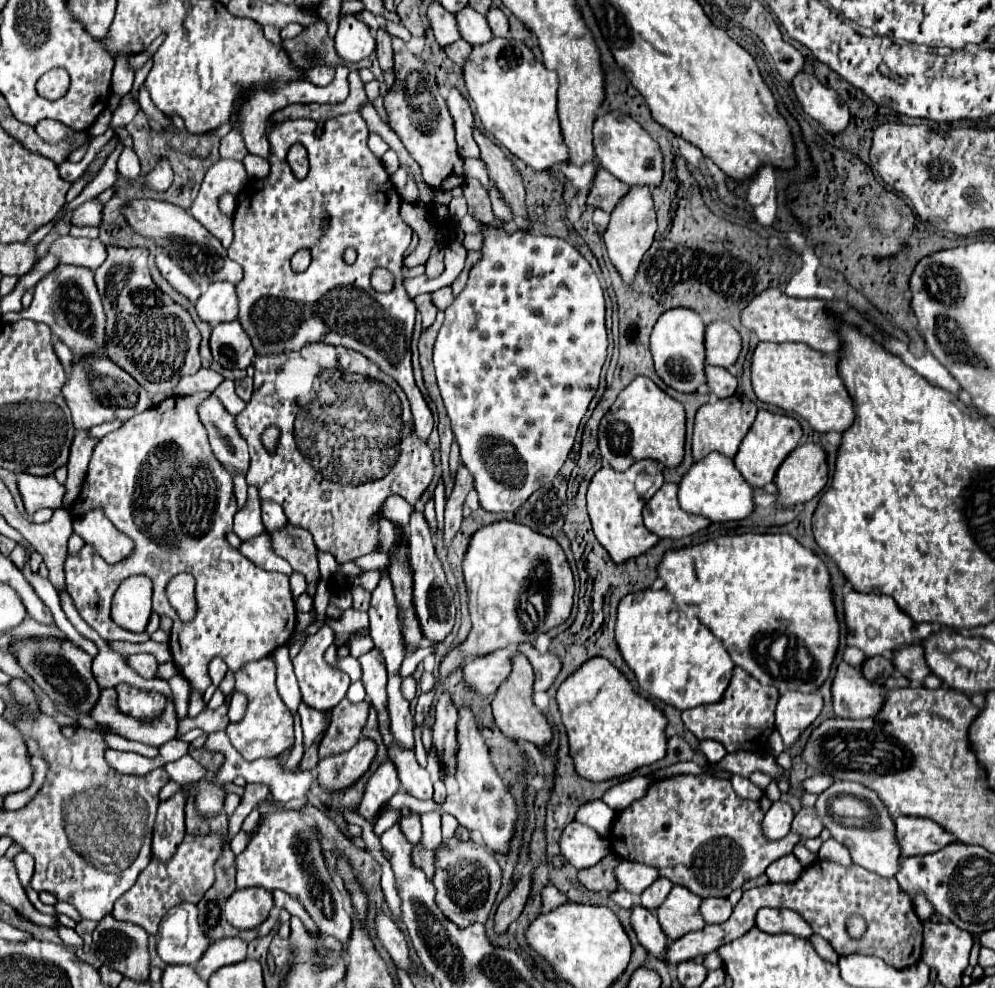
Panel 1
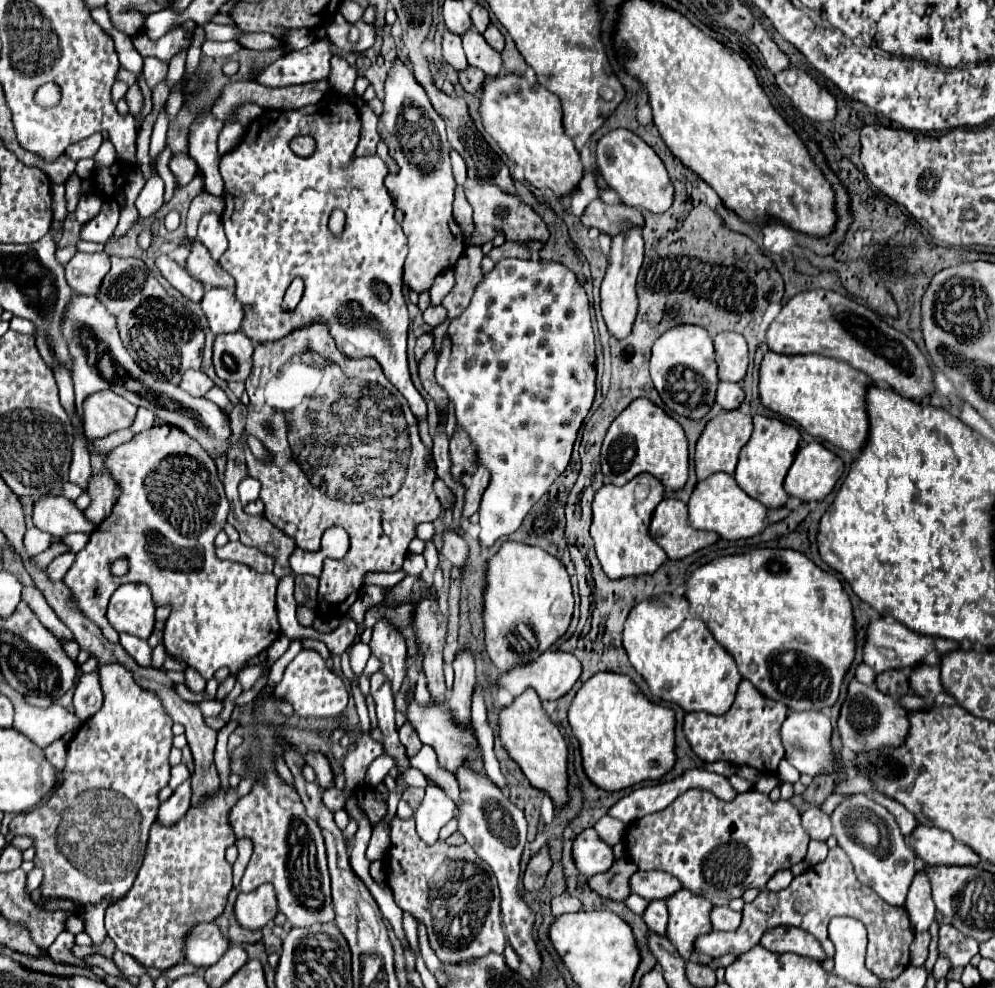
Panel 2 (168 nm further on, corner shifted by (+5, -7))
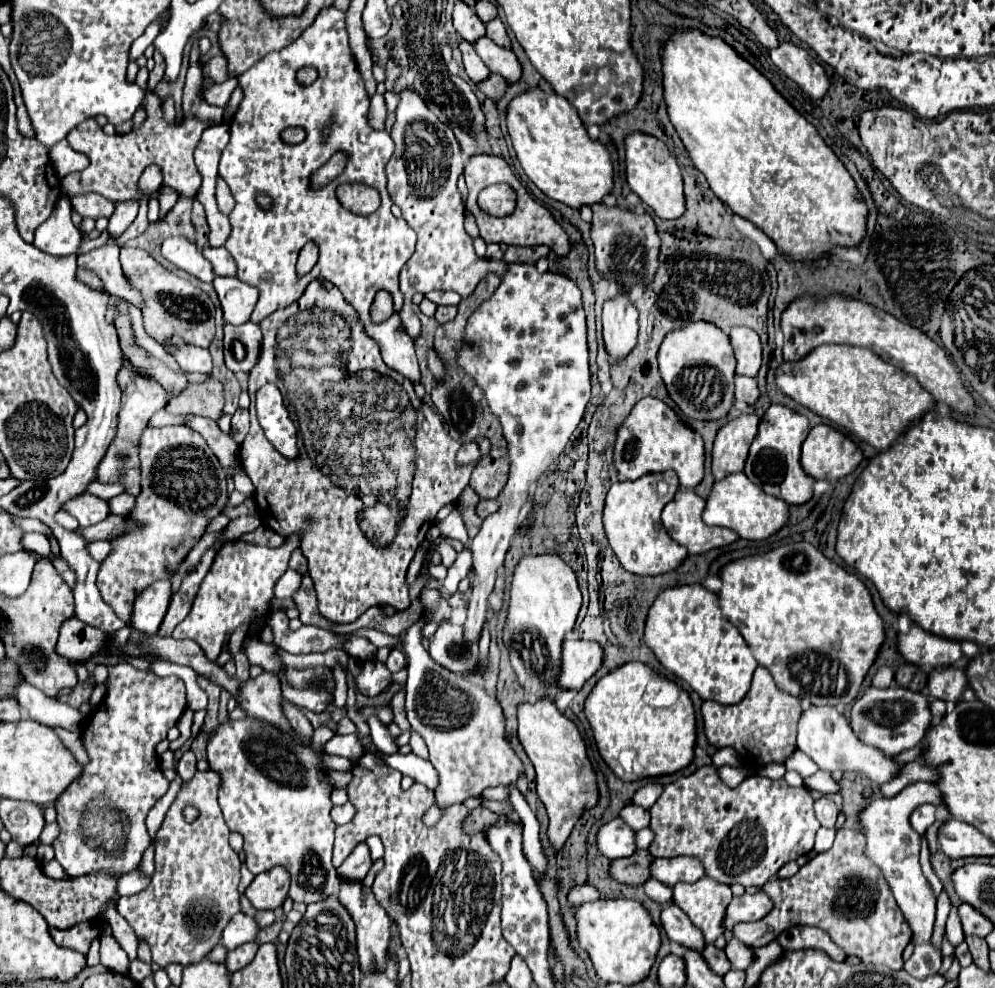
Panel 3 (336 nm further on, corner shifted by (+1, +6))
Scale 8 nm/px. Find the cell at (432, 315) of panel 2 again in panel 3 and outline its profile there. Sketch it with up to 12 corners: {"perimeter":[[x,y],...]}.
{"perimeter":[[439,305],[435,319],[447,323],[457,313],[455,305]]}

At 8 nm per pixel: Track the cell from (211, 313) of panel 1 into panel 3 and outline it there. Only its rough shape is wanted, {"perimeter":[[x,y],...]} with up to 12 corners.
{"perimeter":[[215,277],[225,323],[249,321],[255,287],[237,277]]}

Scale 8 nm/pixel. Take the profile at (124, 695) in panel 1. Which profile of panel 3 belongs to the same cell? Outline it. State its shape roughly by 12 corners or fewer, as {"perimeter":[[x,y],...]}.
{"perimeter":[[109,665],[55,801],[69,877],[137,869],[179,677]]}

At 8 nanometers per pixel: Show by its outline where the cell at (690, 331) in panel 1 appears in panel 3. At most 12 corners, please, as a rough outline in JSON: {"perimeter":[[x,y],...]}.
{"perimeter":[[709,321],[667,333],[657,359],[687,417],[733,401],[729,337]]}

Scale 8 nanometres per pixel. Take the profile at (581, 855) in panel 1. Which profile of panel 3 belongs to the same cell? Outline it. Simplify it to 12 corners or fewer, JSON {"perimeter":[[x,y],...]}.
{"perimeter":[[617,817],[599,827],[607,859],[635,853],[635,831]]}

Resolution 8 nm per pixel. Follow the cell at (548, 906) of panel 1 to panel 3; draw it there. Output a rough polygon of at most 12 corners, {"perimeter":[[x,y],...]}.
{"perimeter":[[589,883],[575,885],[567,901],[581,905],[599,899],[597,889]]}

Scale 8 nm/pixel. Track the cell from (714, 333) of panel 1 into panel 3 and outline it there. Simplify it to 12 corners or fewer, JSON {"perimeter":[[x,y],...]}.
{"perimeter":[[733,327],[729,339],[737,375],[753,377],[761,367],[759,335]]}

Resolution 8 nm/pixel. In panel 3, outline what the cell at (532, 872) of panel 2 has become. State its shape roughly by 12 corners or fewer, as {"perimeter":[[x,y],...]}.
{"perimeter":[[549,697],[517,705],[547,837],[561,849],[597,803],[575,723]]}

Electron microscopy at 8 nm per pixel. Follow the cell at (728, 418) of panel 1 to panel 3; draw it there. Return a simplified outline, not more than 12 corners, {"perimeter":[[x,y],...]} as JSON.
{"perimeter":[[743,413],[719,429],[715,479],[743,471],[759,417]]}

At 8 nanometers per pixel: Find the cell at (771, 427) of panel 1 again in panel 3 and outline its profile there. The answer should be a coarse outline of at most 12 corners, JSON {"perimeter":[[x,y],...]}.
{"perimeter":[[771,405],[745,475],[789,505],[811,499],[799,463],[807,417]]}

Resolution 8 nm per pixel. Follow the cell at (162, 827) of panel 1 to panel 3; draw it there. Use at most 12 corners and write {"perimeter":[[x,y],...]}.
{"perimeter":[[185,751],[177,763],[181,781],[197,773],[193,751]]}

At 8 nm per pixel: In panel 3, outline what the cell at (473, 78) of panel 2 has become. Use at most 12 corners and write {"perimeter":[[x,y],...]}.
{"perimeter":[[497,73],[477,83],[491,99],[501,97],[507,81]]}

